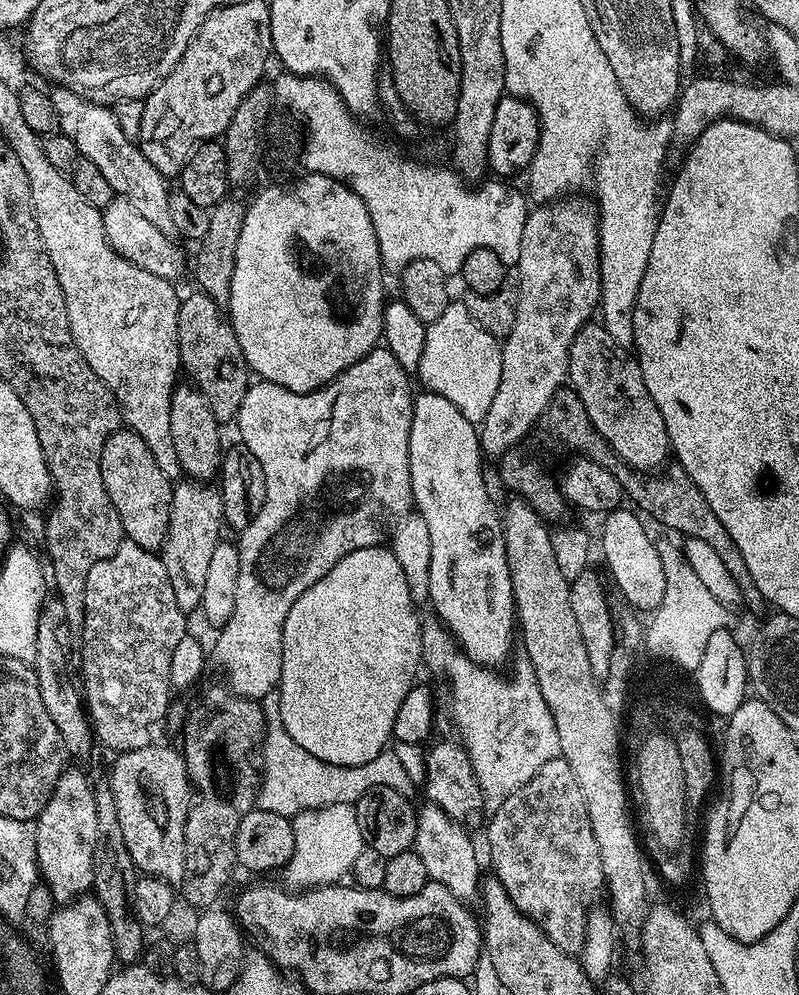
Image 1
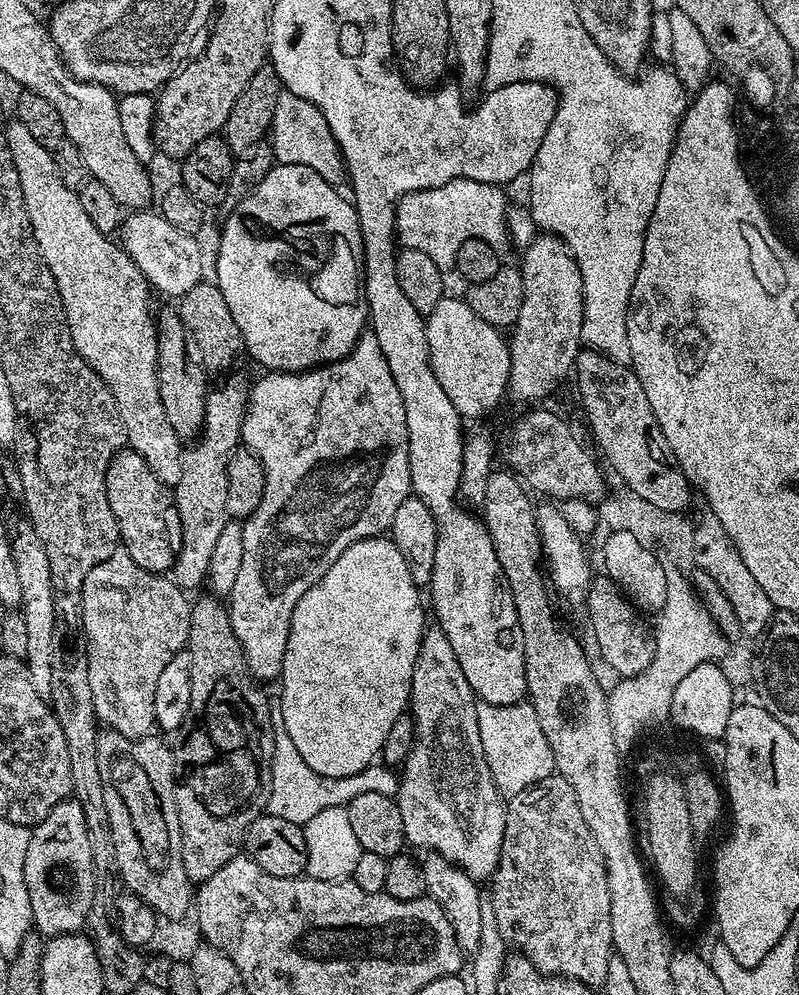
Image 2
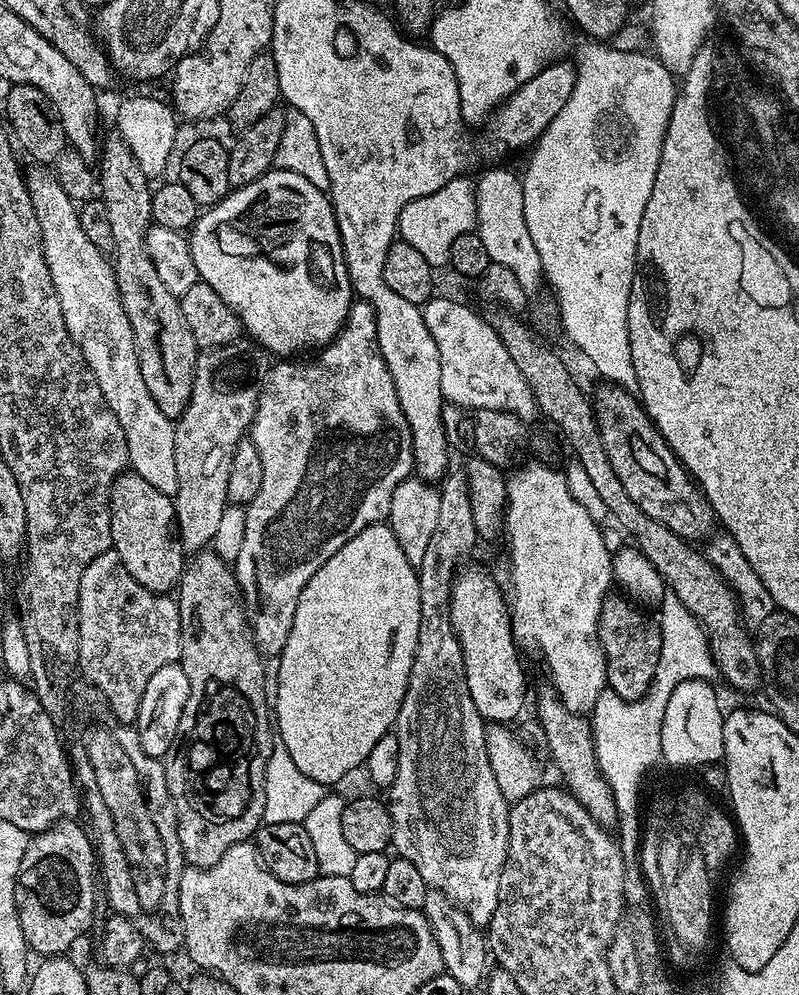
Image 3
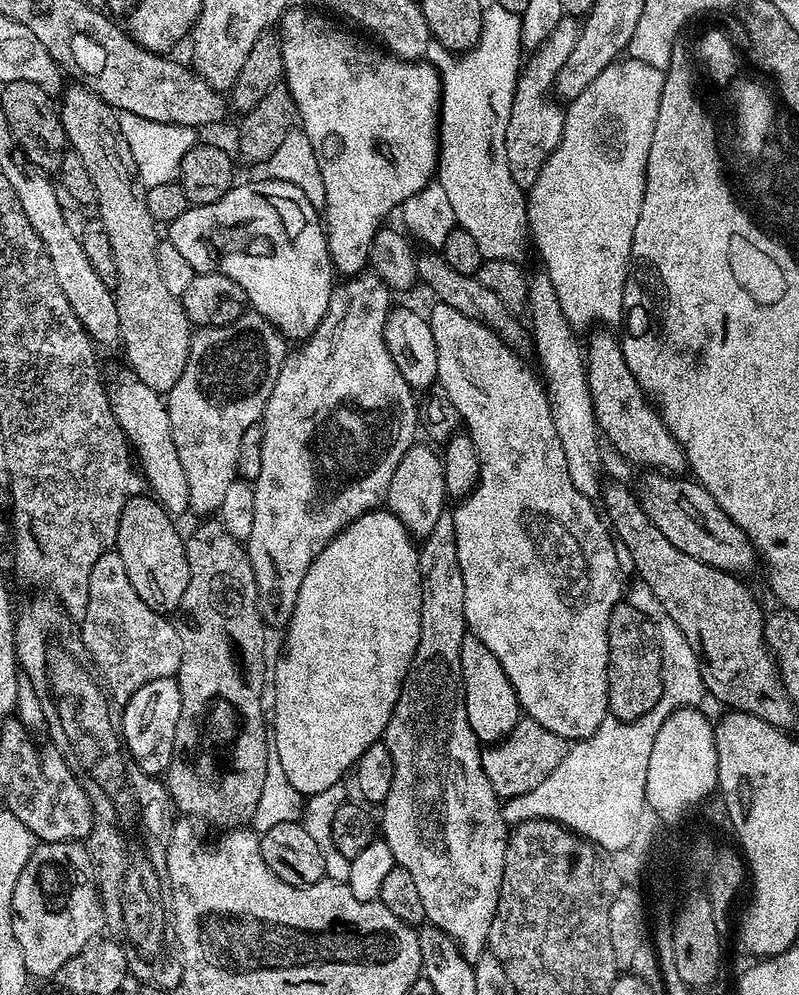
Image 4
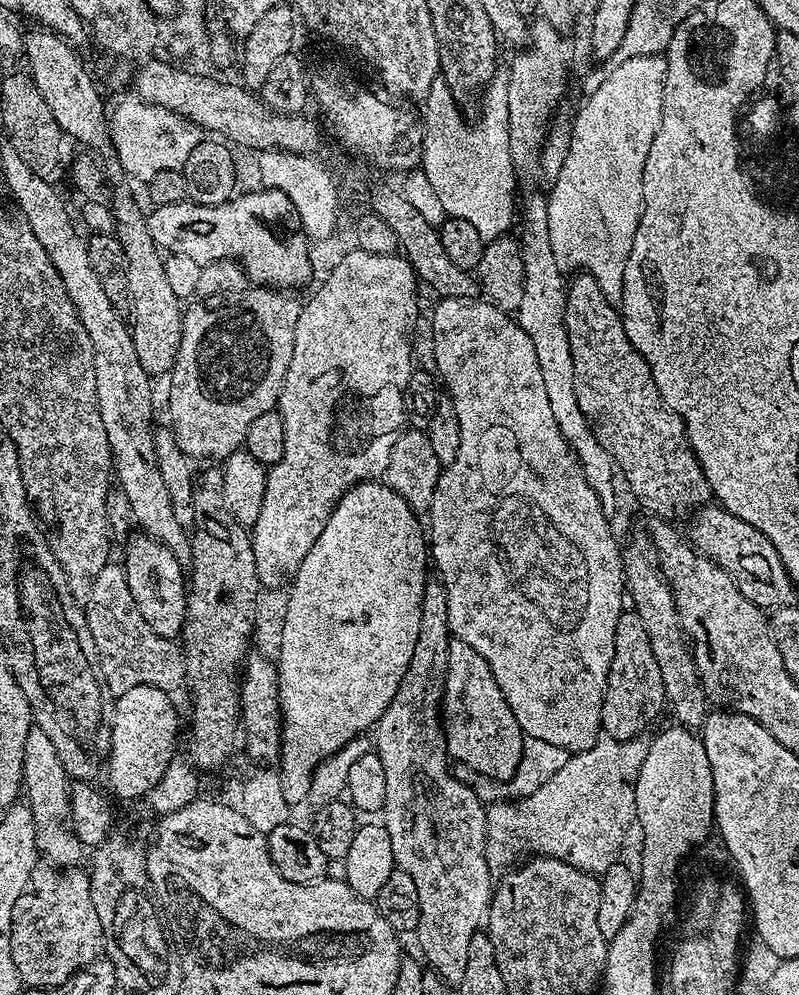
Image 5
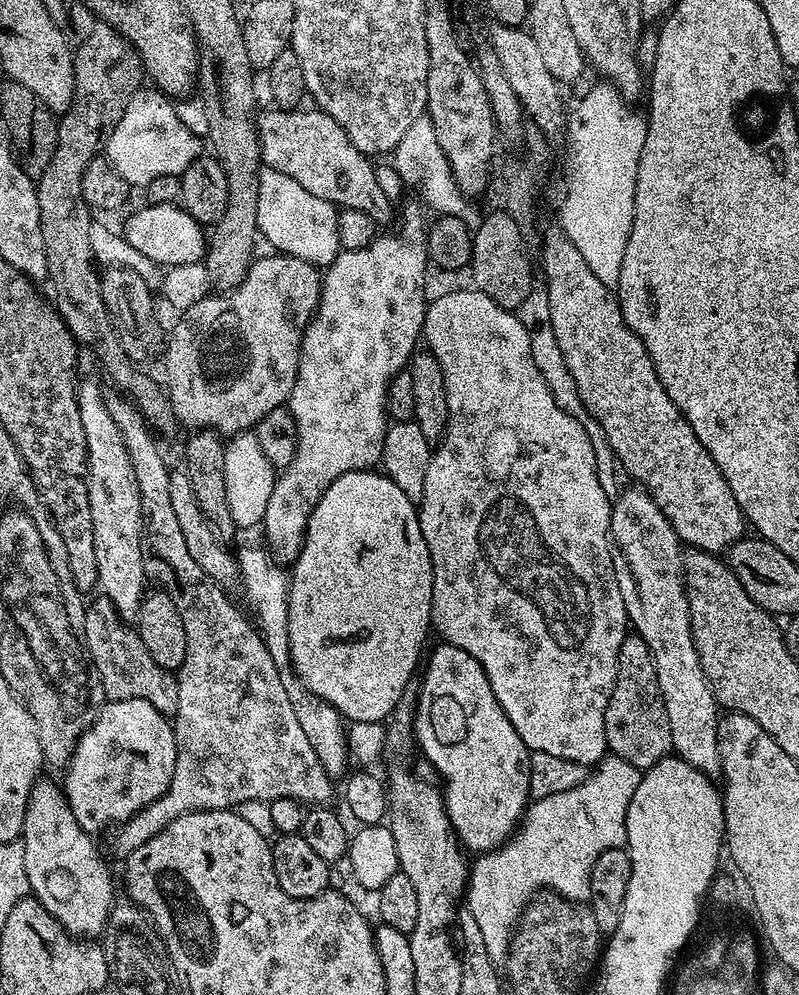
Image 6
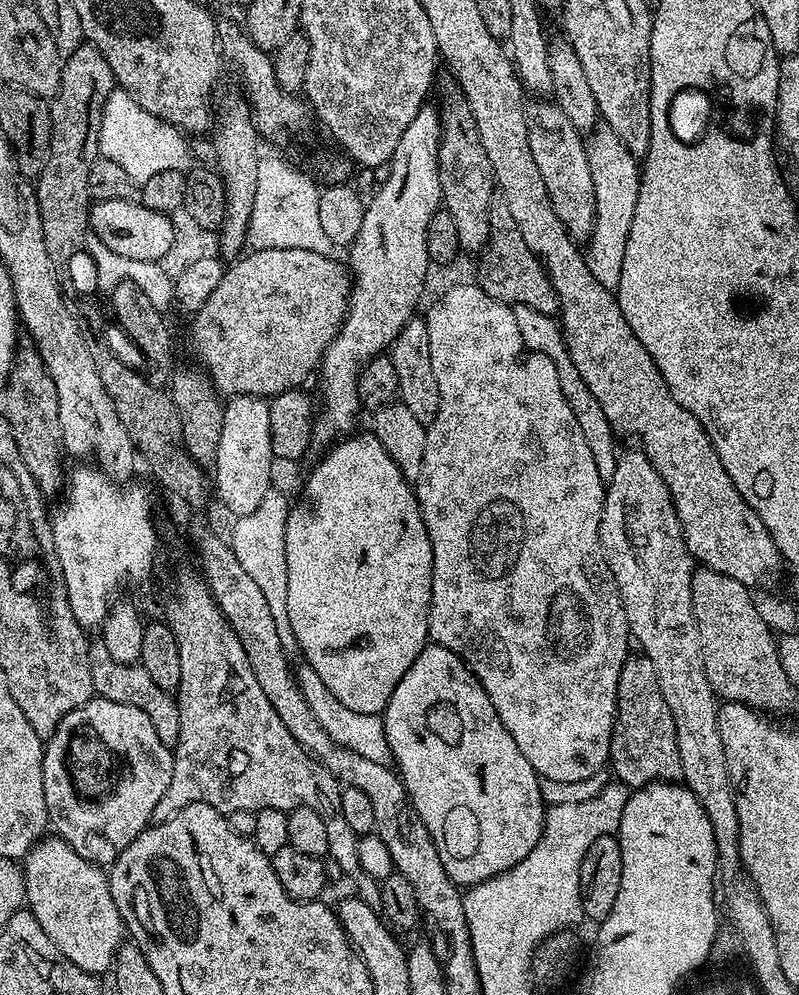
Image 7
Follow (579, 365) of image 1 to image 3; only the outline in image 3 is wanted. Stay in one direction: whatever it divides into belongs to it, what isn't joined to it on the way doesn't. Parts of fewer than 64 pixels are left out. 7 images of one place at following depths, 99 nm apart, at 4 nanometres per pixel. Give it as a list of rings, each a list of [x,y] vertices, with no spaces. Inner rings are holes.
[[[611,382],[601,383],[601,388],[597,387],[594,392],[594,411],[596,413],[596,425],[600,428],[600,433],[602,434],[602,442],[606,446],[606,454],[610,458],[610,466],[614,466],[614,474],[618,474],[618,478],[622,482],[622,486],[626,490],[626,494],[630,494],[630,498],[634,503],[636,503],[643,512],[645,512],[650,518],[654,518],[662,526],[666,526],[675,536],[680,537],[682,540],[689,542],[697,542],[703,536],[705,538],[711,537],[714,530],[712,527],[717,527],[718,521],[716,518],[716,513],[712,511],[710,502],[706,497],[704,497],[703,490],[700,489],[700,485],[692,479],[691,475],[686,471],[683,464],[680,463],[680,460],[672,452],[672,447],[669,446],[667,442],[662,438],[662,434],[656,429],[656,423],[650,419],[648,416],[647,410],[644,408],[643,404],[640,403],[639,399],[629,389],[621,388],[620,385],[614,384]]]

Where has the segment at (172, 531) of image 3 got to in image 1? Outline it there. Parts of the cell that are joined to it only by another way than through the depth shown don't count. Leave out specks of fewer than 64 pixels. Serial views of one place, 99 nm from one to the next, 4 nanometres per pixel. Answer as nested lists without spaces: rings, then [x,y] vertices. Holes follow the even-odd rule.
[[[127,426],[121,428],[110,438],[106,438],[106,446],[102,446],[102,486],[106,486],[106,494],[110,494],[110,502],[114,502],[114,510],[118,510],[118,518],[122,522],[122,530],[127,539],[133,540],[150,552],[163,549],[164,539],[168,537],[168,523],[170,522],[170,502],[172,501],[173,481],[162,474],[158,462],[154,462],[154,454],[138,438],[138,434],[131,432]]]

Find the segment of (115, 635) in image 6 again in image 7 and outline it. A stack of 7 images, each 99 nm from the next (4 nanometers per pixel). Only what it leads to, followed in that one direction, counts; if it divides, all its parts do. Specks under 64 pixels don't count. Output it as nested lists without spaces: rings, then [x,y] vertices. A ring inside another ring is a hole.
[[[103,642],[93,643],[89,647],[88,658],[92,666],[92,687],[95,695],[106,700],[122,702],[126,706],[138,706],[138,710],[142,710],[142,714],[146,714],[150,722],[154,722],[154,728],[158,730],[158,736],[162,738],[165,746],[175,749],[178,730],[182,726],[182,722],[178,722],[175,695],[162,690],[162,686],[158,686],[154,678],[150,678],[150,674],[146,674],[146,670],[141,668],[139,663],[120,664],[110,656],[110,650]]]

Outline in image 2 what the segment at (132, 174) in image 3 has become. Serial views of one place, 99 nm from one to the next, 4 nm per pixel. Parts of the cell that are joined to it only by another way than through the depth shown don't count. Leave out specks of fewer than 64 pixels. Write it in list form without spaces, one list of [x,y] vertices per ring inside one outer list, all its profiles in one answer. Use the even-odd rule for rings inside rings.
[[[175,307],[164,308],[161,312],[158,312],[155,321],[156,341],[158,342],[156,373],[158,374],[158,394],[162,398],[162,410],[166,414],[166,422],[170,422],[170,426],[174,426],[176,437],[182,442],[191,442],[199,436],[200,428],[204,425],[204,419],[206,418],[206,398],[210,391],[209,377],[204,369],[199,368],[190,358],[188,353],[188,336],[184,332],[184,327],[180,321],[179,311]]]

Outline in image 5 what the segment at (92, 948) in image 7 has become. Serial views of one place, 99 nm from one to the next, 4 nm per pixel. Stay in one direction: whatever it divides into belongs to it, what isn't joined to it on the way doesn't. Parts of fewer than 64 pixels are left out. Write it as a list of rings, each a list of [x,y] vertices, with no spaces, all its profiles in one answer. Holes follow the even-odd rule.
[[[33,724],[27,731],[26,746],[23,747],[23,776],[22,788],[24,798],[27,798],[26,806],[31,810],[31,818],[35,826],[36,849],[43,857],[45,855],[49,859],[47,861],[51,865],[67,868],[66,866],[76,863],[81,854],[84,854],[80,841],[76,839],[68,825],[71,817],[70,782],[61,764],[60,755],[54,750],[54,744],[37,724]]]

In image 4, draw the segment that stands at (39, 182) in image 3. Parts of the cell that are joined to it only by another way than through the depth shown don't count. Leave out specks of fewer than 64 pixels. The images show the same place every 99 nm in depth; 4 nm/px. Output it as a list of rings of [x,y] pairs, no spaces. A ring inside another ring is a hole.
[[[133,379],[131,383],[120,384],[116,389],[111,389],[112,413],[128,439],[131,451],[138,461],[139,471],[140,468],[144,471],[144,476],[152,487],[151,495],[173,517],[180,518],[183,512],[189,511],[190,486],[186,482],[186,470],[182,470],[182,461],[179,460],[178,450],[174,446],[174,434],[170,430],[170,414],[165,397],[138,379]]]

